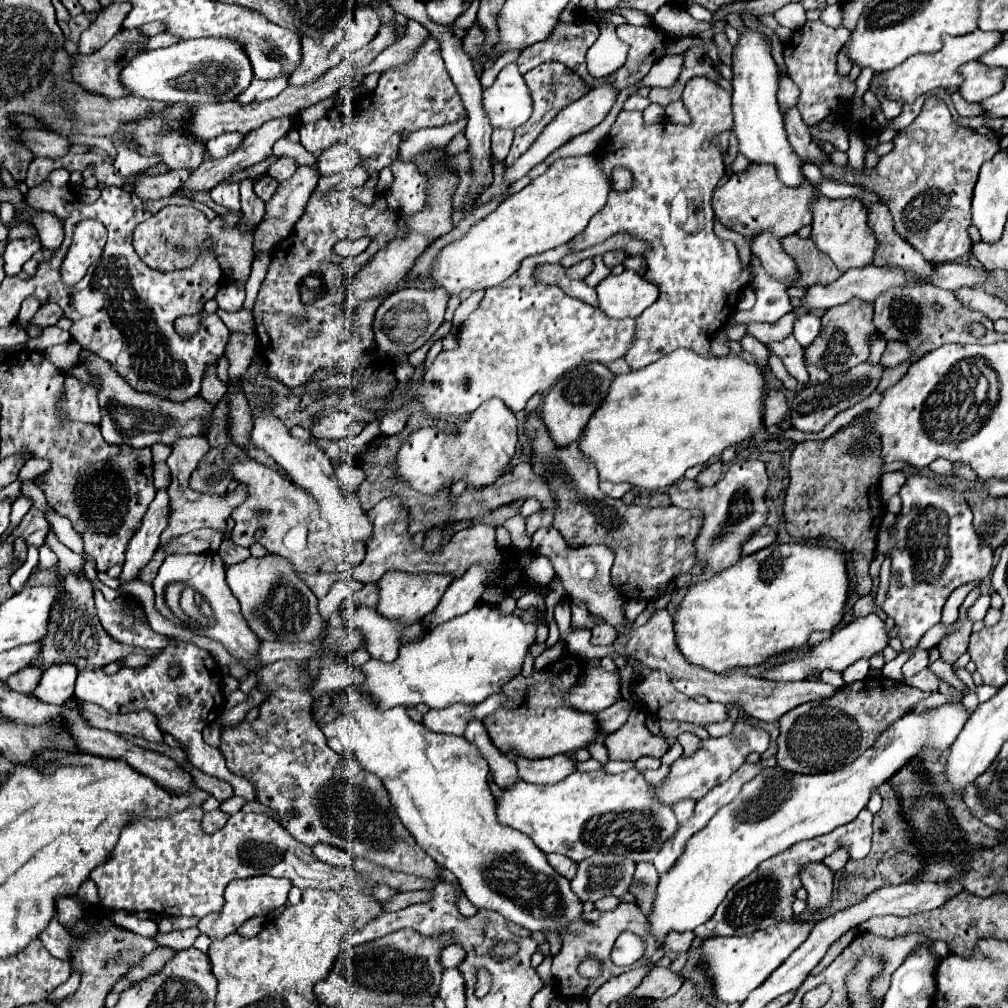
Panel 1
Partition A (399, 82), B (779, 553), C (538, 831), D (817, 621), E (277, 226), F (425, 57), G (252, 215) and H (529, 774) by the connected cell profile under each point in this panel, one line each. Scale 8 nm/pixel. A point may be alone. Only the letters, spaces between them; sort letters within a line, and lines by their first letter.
A F
B D
C
E
G
H

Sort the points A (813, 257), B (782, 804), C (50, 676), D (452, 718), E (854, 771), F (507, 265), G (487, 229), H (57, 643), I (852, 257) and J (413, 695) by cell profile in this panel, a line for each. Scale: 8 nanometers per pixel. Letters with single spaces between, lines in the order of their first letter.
A
B E
C
D
F G
H
I
J

